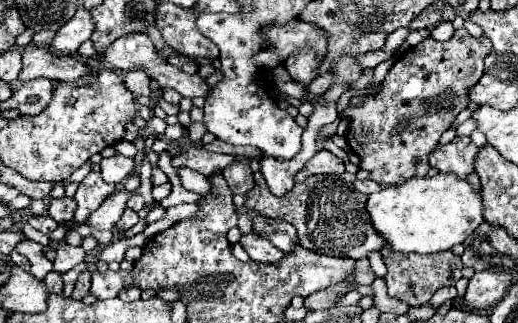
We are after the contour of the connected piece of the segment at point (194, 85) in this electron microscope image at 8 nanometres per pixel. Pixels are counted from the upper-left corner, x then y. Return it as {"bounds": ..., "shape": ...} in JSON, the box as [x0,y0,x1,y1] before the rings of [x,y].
{"bounds":[102,32,212,98],"shape":[[[136,32],[136,34],[126,34],[118,40],[114,40],[110,44],[110,48],[106,48],[106,52],[102,54],[106,58],[106,66],[110,66],[112,70],[122,70],[122,72],[130,72],[130,70],[146,70],[154,80],[158,80],[158,84],[162,88],[172,88],[176,92],[180,92],[182,96],[188,96],[188,98],[196,98],[196,96],[202,96],[206,98],[210,92],[212,92],[212,86],[198,74],[190,76],[190,74],[184,74],[180,68],[174,68],[172,64],[164,62],[158,54],[156,54],[156,48],[152,44],[152,40],[148,38],[148,34],[144,32]]]}

